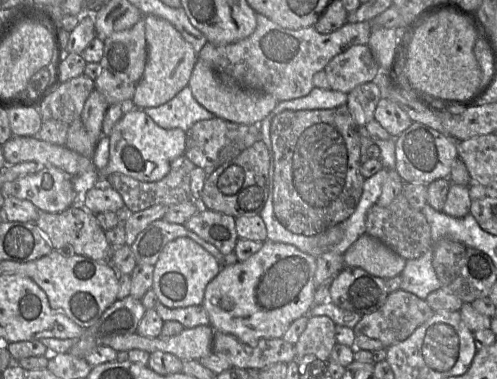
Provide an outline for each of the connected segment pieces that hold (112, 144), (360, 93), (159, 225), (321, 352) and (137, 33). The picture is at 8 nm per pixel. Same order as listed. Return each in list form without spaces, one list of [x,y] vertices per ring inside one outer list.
[[[134,108],[113,127],[109,135],[109,161],[103,177],[119,172],[143,182],[155,182],[170,171],[171,163],[185,152],[186,132],[159,127],[142,109]]]
[[[367,82],[347,94],[347,106],[359,127],[364,127],[375,119],[374,112],[381,98],[378,86]]]
[[[164,219],[152,222],[136,237],[131,245],[136,263],[154,266],[166,244],[178,237],[189,237],[214,256],[221,266],[227,265],[225,255],[213,244],[206,242],[184,225],[170,223]]]
[[[311,316],[305,330],[294,345],[297,359],[305,355],[314,355],[327,362],[336,345],[336,324],[328,316]]]
[[[142,17],[129,29],[112,33],[104,40],[101,72],[95,79],[95,89],[100,92],[109,105],[131,99],[141,80],[146,65],[145,20]]]

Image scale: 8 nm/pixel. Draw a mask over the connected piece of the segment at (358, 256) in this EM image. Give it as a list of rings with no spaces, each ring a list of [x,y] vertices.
[[[362,234],[345,252],[346,267],[358,267],[383,279],[402,273],[406,259],[395,253],[378,238]]]

